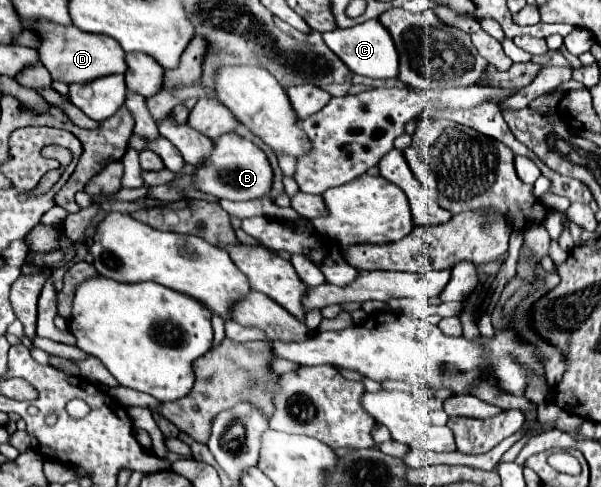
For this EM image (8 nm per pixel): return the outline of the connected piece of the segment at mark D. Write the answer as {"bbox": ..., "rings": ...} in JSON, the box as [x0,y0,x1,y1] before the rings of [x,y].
{"bbox":[21,19,127,85],"rings":[[[21,19],[21,23],[23,23],[23,29],[29,29],[39,39],[39,47],[37,47],[39,61],[49,69],[55,81],[65,81],[67,85],[87,83],[97,77],[123,73],[127,69],[125,51],[109,35],[91,35],[75,29],[73,25],[49,23],[45,19],[37,19],[37,21]]]}

